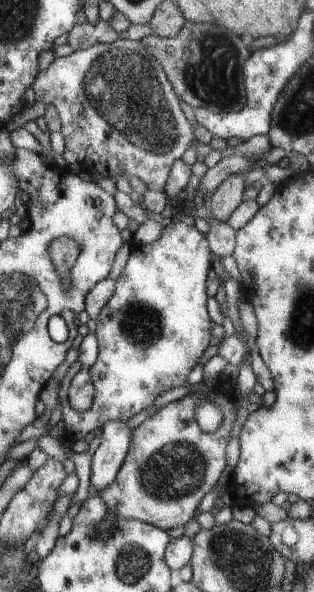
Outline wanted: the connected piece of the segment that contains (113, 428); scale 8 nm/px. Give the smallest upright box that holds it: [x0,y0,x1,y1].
[89,419,134,496]

